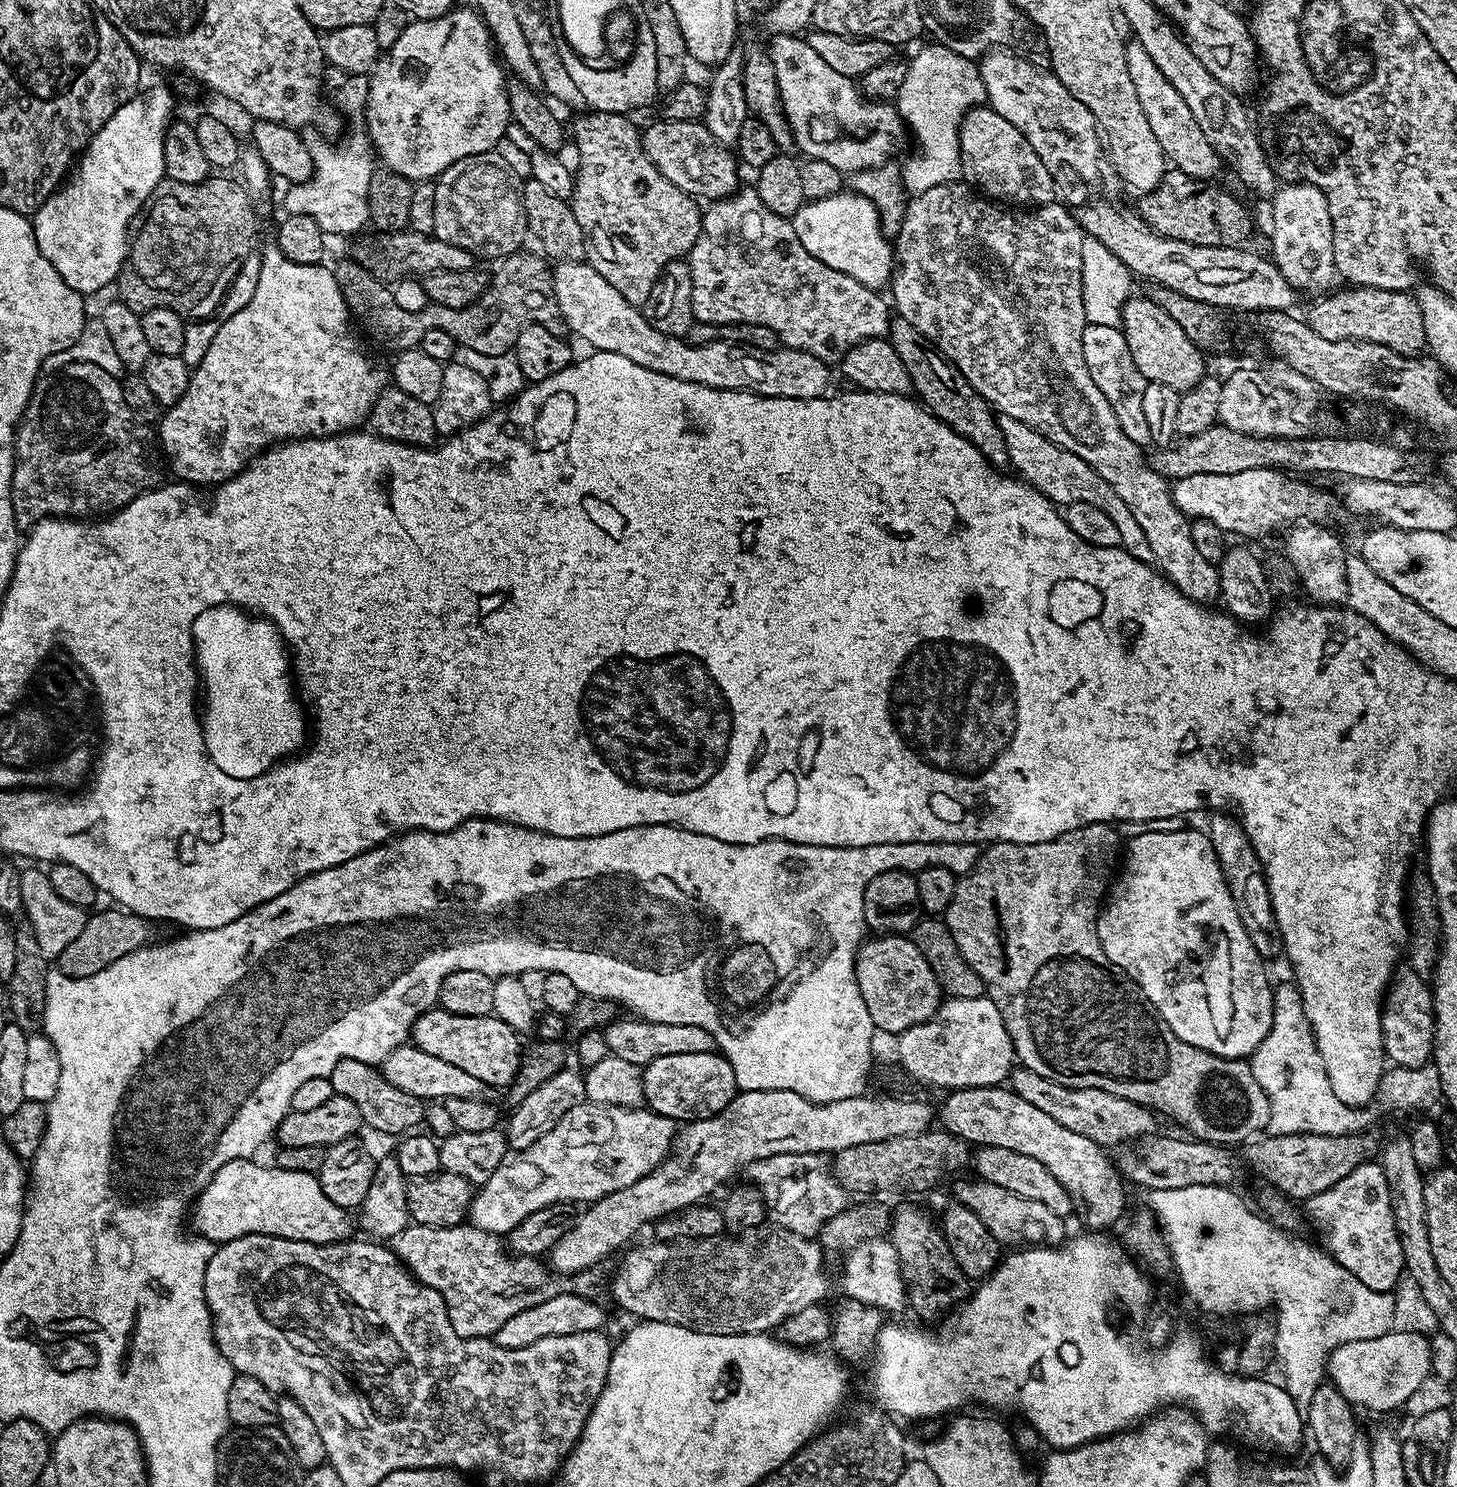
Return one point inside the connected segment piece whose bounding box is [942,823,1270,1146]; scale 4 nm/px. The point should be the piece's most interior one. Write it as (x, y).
(1024, 918)

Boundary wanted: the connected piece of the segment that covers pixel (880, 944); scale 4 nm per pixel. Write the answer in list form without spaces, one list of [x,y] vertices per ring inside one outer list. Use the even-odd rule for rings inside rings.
[[[876,934],[871,938],[865,939],[856,951],[856,981],[862,1002],[866,1002],[866,1010],[870,1010],[873,1029],[899,1034],[910,1030],[910,1026],[926,1022],[940,1008],[942,993],[930,964],[922,958],[922,950],[904,934]]]

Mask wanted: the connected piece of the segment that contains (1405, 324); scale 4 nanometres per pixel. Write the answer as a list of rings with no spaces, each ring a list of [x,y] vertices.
[[[1348,286],[1345,289],[1345,292],[1333,291],[1321,295],[1317,304],[1309,306],[1306,319],[1310,330],[1331,340],[1378,342],[1404,356],[1415,356],[1425,347],[1420,307],[1414,302],[1411,291],[1395,292],[1359,286]]]

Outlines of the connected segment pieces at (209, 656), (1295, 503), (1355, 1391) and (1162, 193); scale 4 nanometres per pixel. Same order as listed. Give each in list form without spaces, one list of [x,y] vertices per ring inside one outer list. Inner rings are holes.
[[[216,608],[216,612],[204,612],[200,620],[196,620],[196,648],[200,648],[200,668],[204,668],[204,684],[208,684],[208,744],[212,744],[212,756],[216,752],[228,752],[228,748],[240,748],[240,764],[224,764],[224,768],[232,768],[232,776],[256,776],[272,756],[277,758],[284,748],[292,748],[296,740],[300,740],[300,712],[296,712],[296,704],[292,704],[292,696],[288,696],[288,680],[284,680],[284,656],[280,656],[280,640],[276,640],[276,632],[268,628],[268,624],[260,624],[260,620],[244,620],[240,612],[232,612],[232,608]]]
[[[1259,468],[1258,470],[1242,470],[1242,474],[1190,474],[1190,478],[1182,478],[1181,480],[1175,481],[1171,485],[1172,490],[1172,500],[1176,504],[1177,510],[1184,513],[1185,516],[1189,518],[1199,518],[1201,520],[1209,520],[1214,522],[1214,526],[1218,526],[1225,534],[1232,534],[1232,532],[1237,532],[1240,536],[1264,536],[1267,532],[1276,532],[1279,528],[1287,529],[1289,526],[1295,525],[1297,522],[1303,521],[1304,516],[1312,507],[1316,504],[1316,516],[1315,519],[1320,522],[1324,522],[1328,515],[1331,514],[1332,508],[1328,505],[1328,500],[1324,496],[1320,496],[1316,500],[1316,496],[1312,493],[1312,488],[1308,484],[1299,484],[1296,480],[1287,480],[1285,473],[1283,471],[1274,468]]]
[[[1390,1331],[1378,1338],[1355,1340],[1337,1344],[1328,1357],[1327,1379],[1357,1409],[1369,1408],[1372,1412],[1392,1412],[1400,1408],[1420,1387],[1424,1379],[1429,1379],[1432,1371],[1432,1346],[1427,1335],[1422,1333],[1404,1333]]]
[[[1169,167],[1158,186],[1139,197],[1138,215],[1159,236],[1198,246],[1239,248],[1252,232],[1252,216],[1236,197],[1214,185],[1206,180],[1196,180],[1181,168]]]

